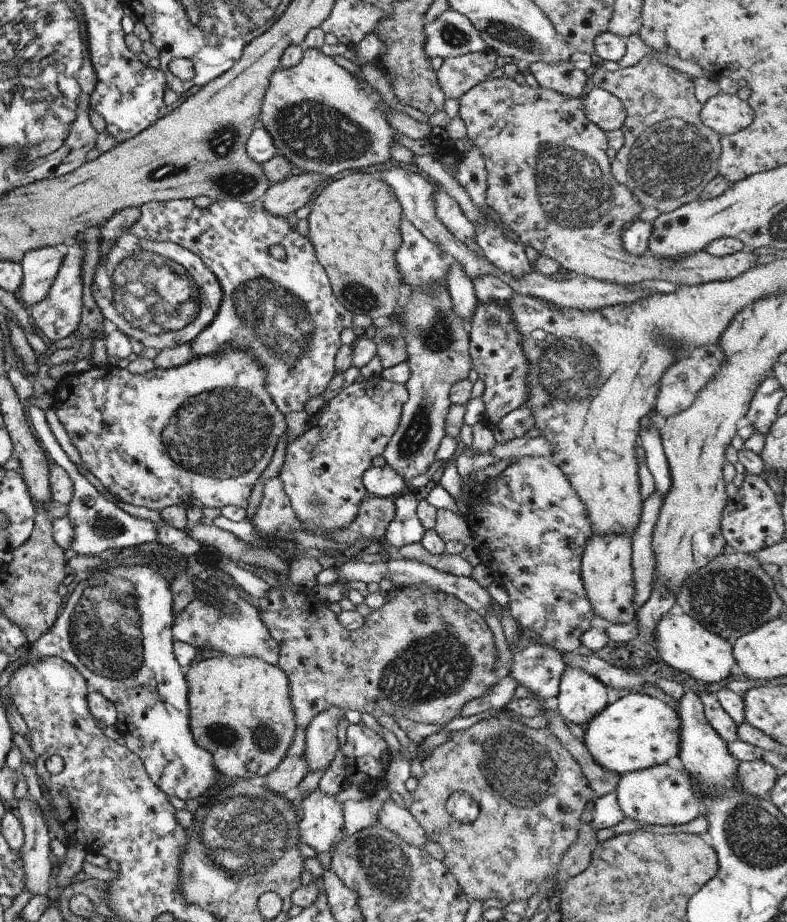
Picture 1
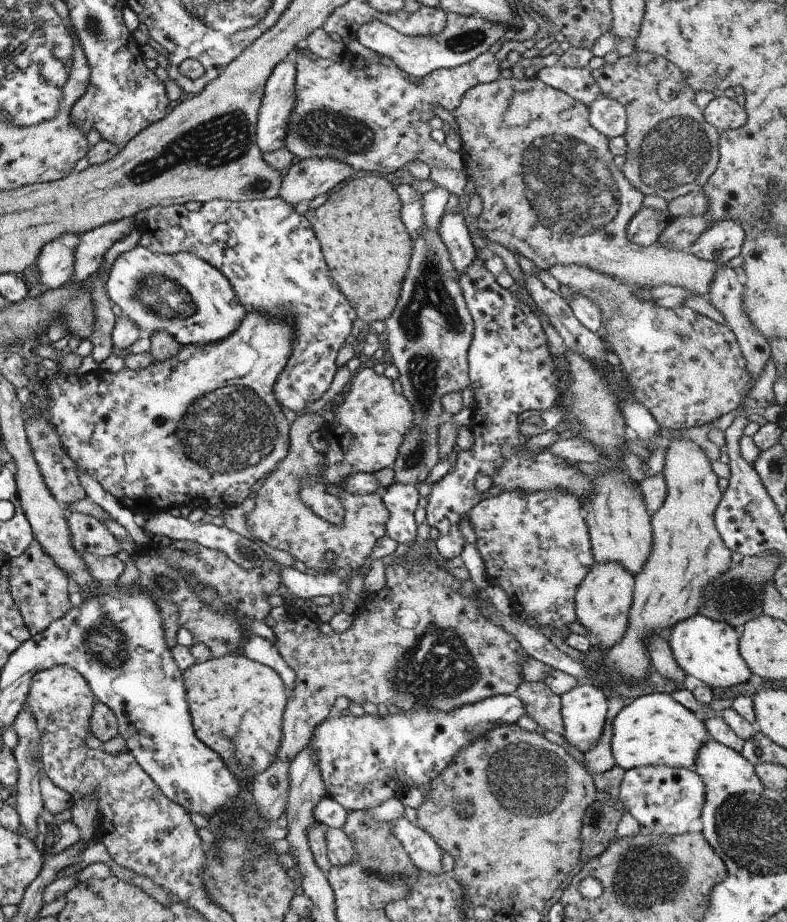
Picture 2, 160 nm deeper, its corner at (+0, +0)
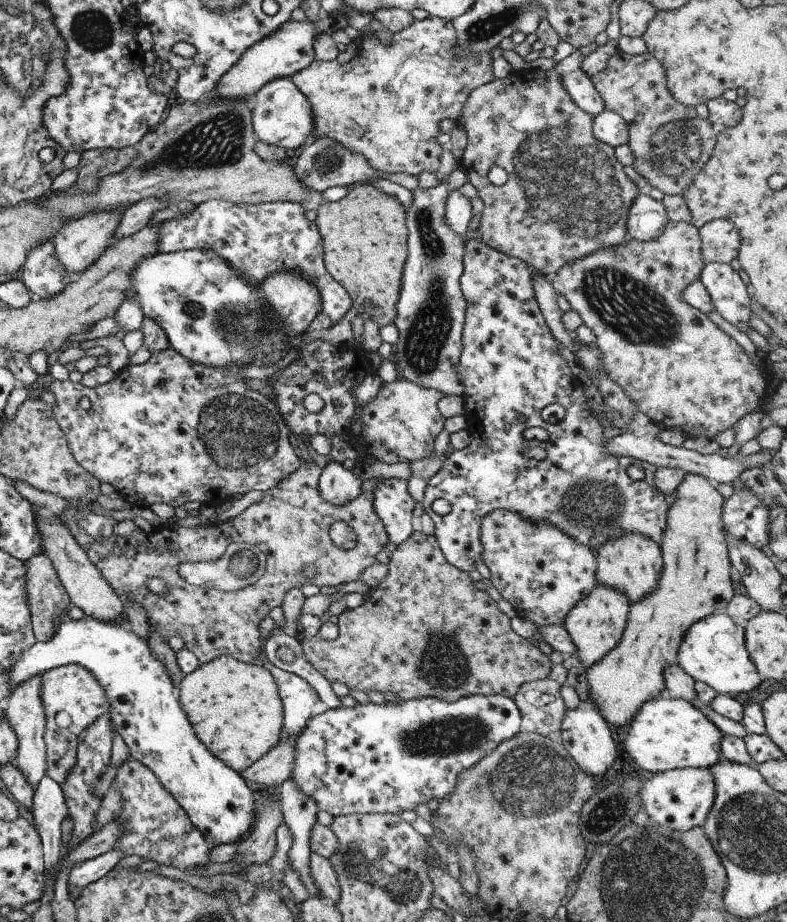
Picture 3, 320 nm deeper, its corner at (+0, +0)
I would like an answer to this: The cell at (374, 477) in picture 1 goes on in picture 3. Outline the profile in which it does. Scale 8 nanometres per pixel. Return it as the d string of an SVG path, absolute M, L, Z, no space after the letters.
M330 460L321 469L317 490L325 502L341 506L361 494L361 481L357 475L345 470L341 463Z

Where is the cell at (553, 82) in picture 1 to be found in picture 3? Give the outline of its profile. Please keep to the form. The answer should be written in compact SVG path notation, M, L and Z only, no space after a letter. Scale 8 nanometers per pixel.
M581 70L565 73L560 76L560 79L571 100L583 112L594 117L604 110L604 104L591 84L590 77Z

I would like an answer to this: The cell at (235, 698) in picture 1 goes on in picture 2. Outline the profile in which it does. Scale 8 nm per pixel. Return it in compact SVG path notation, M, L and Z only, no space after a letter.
M235 653L196 662L182 671L182 679L194 735L219 755L241 783L273 763L288 698L274 670Z

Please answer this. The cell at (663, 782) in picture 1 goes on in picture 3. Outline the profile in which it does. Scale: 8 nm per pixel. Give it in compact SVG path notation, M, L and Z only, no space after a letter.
M687 767L643 775L641 809L648 814L652 825L672 831L686 831L704 824L715 798L714 778L708 768Z

